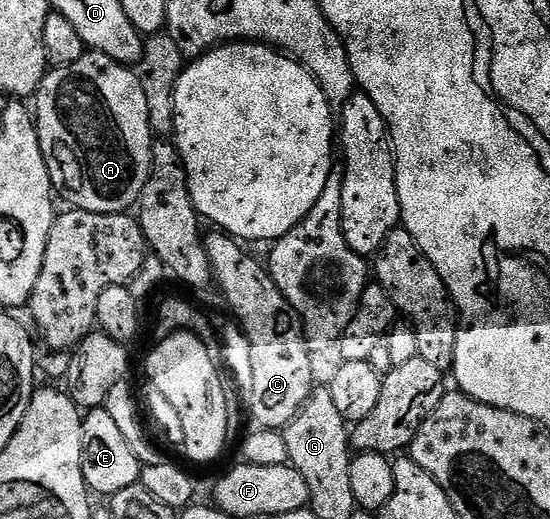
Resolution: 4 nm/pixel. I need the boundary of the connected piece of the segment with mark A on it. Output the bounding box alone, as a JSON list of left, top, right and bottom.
[34,52,154,214]

